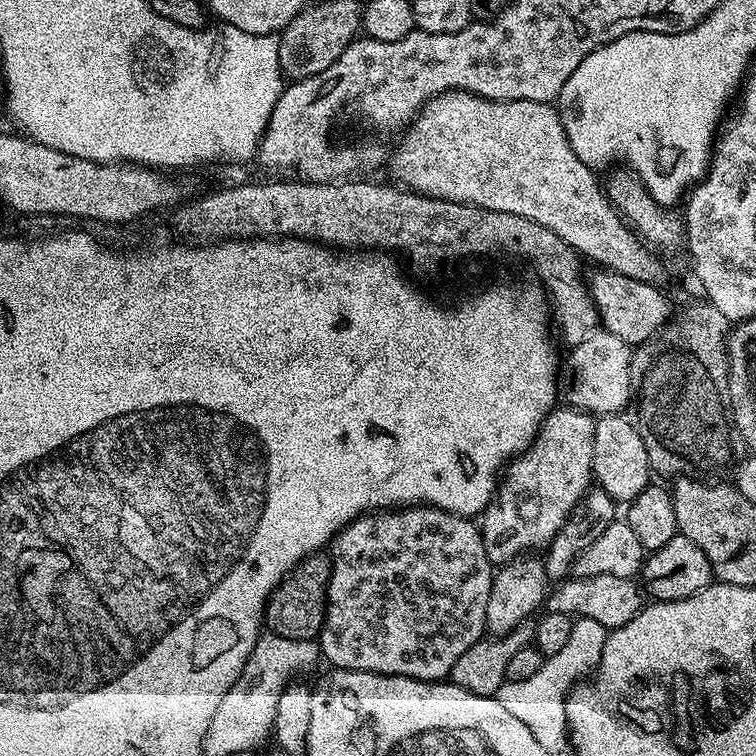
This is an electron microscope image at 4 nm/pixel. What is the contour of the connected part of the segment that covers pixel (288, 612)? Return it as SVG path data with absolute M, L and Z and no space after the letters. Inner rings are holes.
M327 551L314 552L293 572L284 577L264 605L263 623L267 631L282 638L316 640L324 625L324 608L328 605L328 583L332 573L332 558Z

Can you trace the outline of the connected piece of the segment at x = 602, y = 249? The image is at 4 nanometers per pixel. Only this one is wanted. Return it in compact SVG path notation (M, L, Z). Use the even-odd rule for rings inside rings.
M459 90L442 92L433 100L427 100L416 119L407 125L391 153L391 168L391 179L397 185L420 192L423 196L518 214L518 218L530 218L530 222L538 222L538 226L554 230L562 242L580 253L585 261L593 260L601 269L654 285L659 285L664 276L663 264L649 247L641 243L623 216L613 208L601 181L596 181L597 173L584 164L578 154L574 154L559 111L551 103L487 100L473 92Z

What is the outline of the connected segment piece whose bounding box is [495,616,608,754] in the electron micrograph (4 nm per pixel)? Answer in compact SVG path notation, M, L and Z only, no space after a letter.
M579 617L572 625L566 646L562 646L558 654L547 657L542 670L537 670L523 682L505 680L502 686L498 686L496 700L502 702L502 707L510 714L514 714L514 718L519 718L529 728L530 734L534 734L534 738L538 738L538 742L553 754L560 754L560 751L563 748L567 749L570 744L564 702L574 681L580 678L575 676L580 676L583 672L591 673L595 669L607 637L606 629L598 622L594 622L594 618Z

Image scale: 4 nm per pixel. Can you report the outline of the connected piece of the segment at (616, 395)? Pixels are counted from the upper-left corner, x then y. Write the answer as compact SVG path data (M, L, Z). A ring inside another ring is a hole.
M597 330L588 335L572 352L572 385L567 403L597 417L620 414L629 407L632 398L630 362L632 348L614 334Z

